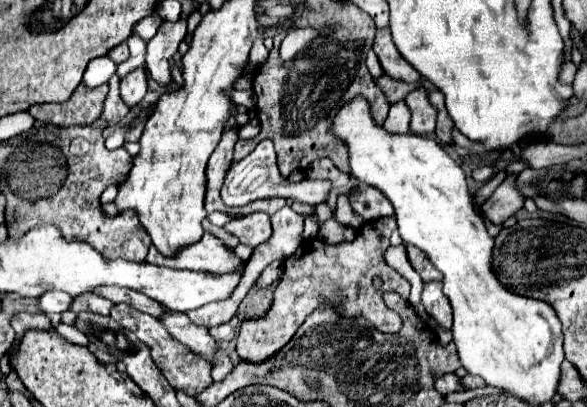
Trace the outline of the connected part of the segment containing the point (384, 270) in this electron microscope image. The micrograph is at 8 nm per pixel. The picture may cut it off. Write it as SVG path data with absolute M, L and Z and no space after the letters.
M385 217L385 219L377 219L373 223L365 223L359 229L355 241L351 241L351 243L329 245L321 239L303 241L303 245L299 247L301 253L295 253L285 259L283 275L273 291L273 301L271 301L269 311L261 317L241 321L239 337L237 337L239 357L253 361L253 363L263 361L265 357L271 357L277 349L281 349L295 335L295 331L301 327L301 323L307 319L307 315L313 313L321 305L321 301L323 301L323 297L327 297L327 293L341 293L337 281L345 281L343 293L349 293L349 297L365 297L365 319L369 323L373 323L373 327L377 327L377 331L397 333L401 329L401 317L383 303L381 289L377 291L371 285L371 279L375 275L379 275L383 279L383 289L395 289L395 293L409 299L409 283L395 269L391 269L383 257L385 251L389 249L389 237L395 227L397 227L395 219Z

